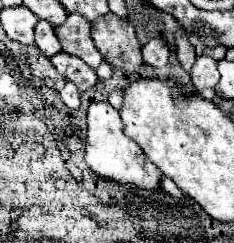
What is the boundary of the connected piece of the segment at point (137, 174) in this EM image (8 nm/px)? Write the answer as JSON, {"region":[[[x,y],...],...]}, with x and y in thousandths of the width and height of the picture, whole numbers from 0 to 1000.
{"region":[[[389,420],[372,461],[372,601],[363,601],[363,667],[389,683],[389,700],[423,724],[500,741],[517,757],[568,765],[568,774],[679,774],[688,708],[637,650],[620,650],[620,626],[603,601],[585,601],[577,576],[534,560],[526,502],[509,486],[509,461],[466,420]]]}

